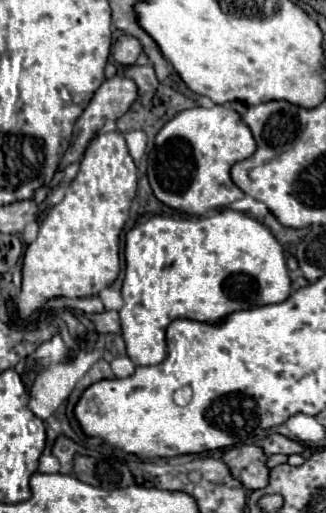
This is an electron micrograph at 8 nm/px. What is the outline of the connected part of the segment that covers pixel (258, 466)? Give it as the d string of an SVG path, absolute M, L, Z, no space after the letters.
M240 445L232 447L222 455L222 461L228 465L234 479L238 479L244 489L262 489L268 483L270 469L266 467L266 455L258 445Z

